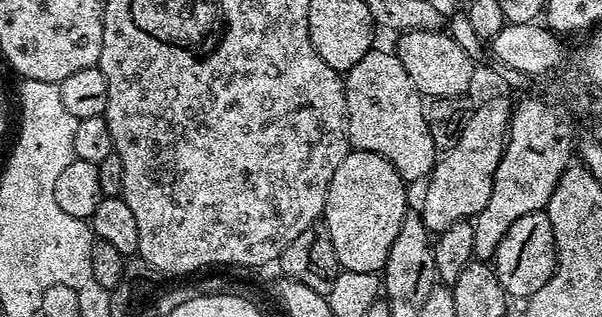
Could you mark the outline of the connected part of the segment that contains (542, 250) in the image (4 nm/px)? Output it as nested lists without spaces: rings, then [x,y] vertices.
[[[547,213],[527,214],[522,220],[514,220],[510,224],[510,232],[502,238],[502,244],[496,249],[494,269],[509,299],[527,300],[550,280],[556,270],[556,245],[554,244],[554,228],[550,228]]]

